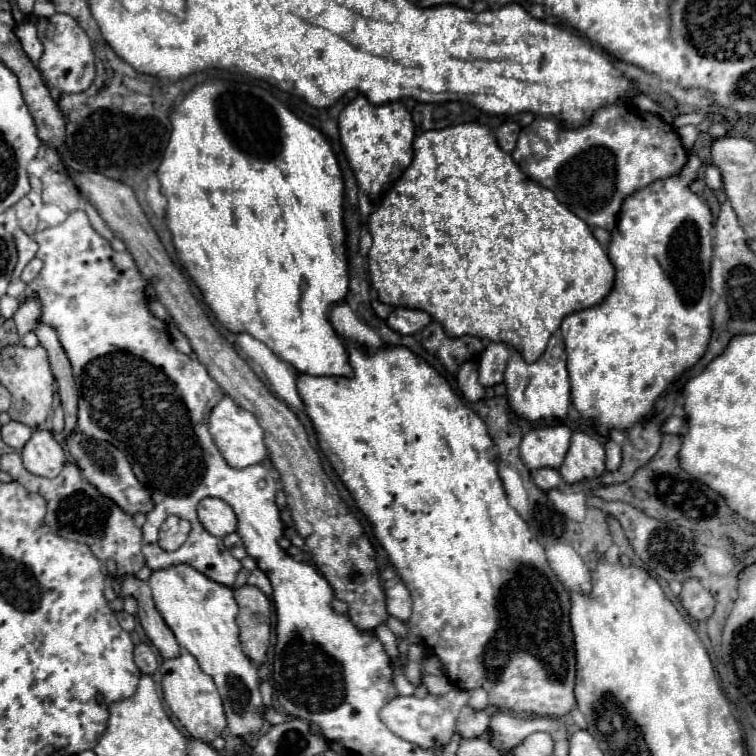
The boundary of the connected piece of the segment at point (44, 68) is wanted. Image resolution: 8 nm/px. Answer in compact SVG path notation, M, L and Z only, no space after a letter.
M52 14L50 18L38 18L36 28L38 28L38 38L42 40L42 46L44 46L44 54L38 62L38 70L42 72L45 83L48 81L56 84L60 95L84 92L96 76L92 42L86 36L86 32L68 14Z

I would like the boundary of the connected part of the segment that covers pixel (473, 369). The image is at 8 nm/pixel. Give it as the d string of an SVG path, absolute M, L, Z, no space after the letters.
M466 362L458 368L458 388L464 394L466 400L476 402L482 400L484 396L484 386L478 382L478 364L476 362Z

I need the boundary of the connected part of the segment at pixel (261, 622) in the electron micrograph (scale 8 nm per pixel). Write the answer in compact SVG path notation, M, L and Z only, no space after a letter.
M242 586L234 590L238 604L236 624L240 628L240 642L252 662L262 664L270 642L270 600L256 586Z

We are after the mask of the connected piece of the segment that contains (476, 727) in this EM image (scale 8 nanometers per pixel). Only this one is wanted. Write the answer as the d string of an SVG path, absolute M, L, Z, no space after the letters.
M464 706L460 712L460 718L458 718L458 732L464 738L478 738L488 732L488 724L490 724L490 718L488 718L486 710L476 710L476 708Z

